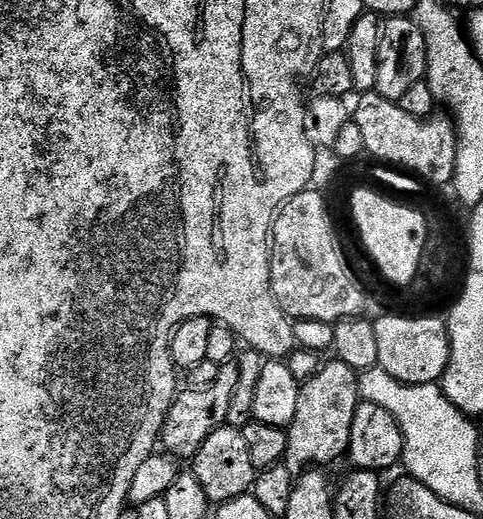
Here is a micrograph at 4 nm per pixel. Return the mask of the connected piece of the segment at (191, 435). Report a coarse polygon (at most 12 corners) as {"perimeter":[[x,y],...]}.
{"perimeter":[[221,364],[207,387],[179,390],[162,426],[161,450],[193,460],[227,426],[239,380]]}

